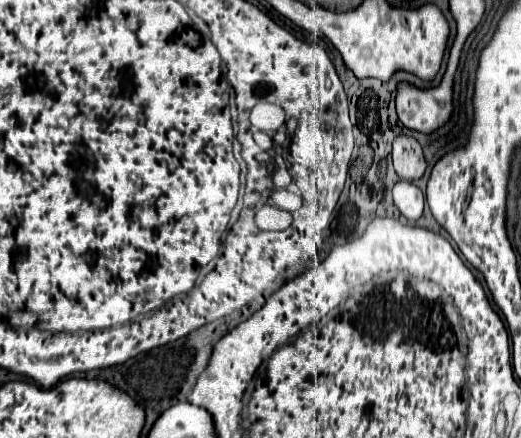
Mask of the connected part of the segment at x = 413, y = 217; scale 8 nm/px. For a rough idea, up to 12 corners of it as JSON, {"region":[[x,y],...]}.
{"region":[[409,181],[393,187],[397,209],[409,221],[423,215],[425,195]]}

